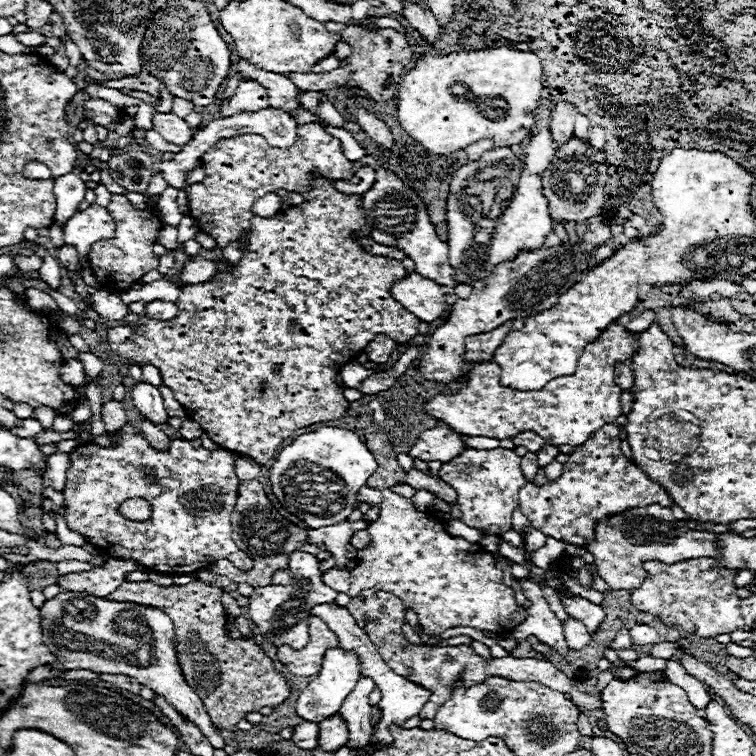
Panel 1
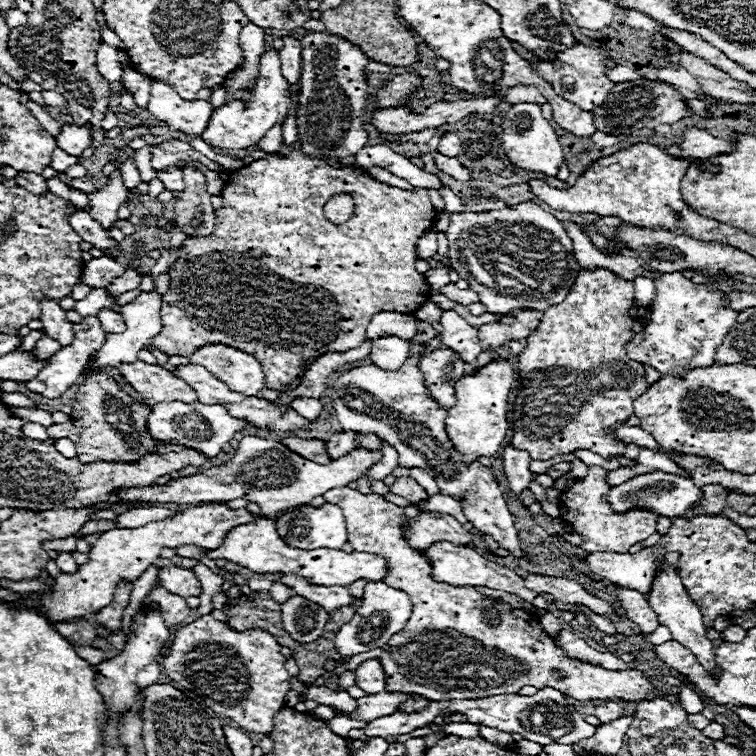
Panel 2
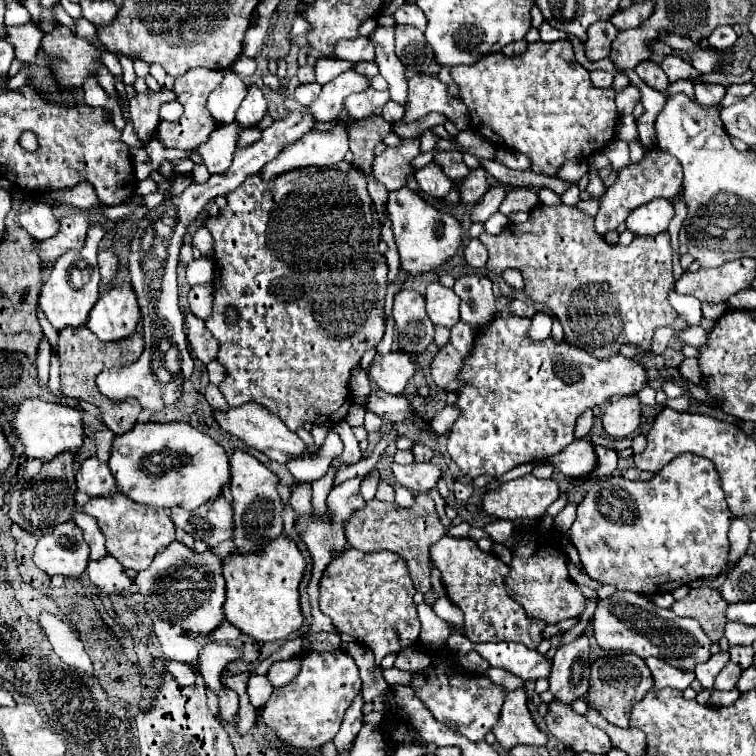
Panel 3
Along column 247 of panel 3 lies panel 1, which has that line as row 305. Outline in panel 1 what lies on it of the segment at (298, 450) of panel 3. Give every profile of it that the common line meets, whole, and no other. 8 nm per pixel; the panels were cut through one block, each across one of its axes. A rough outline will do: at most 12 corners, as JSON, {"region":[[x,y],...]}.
{"region":[[406,272],[390,288],[422,322],[442,318],[446,296],[440,286]]}

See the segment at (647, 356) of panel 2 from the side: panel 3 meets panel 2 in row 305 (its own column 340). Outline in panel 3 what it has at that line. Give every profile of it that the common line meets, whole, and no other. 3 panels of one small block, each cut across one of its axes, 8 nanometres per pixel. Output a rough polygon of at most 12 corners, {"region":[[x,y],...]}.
{"region":[[302,654],[262,716],[284,744],[322,748],[360,694],[354,658]]}

